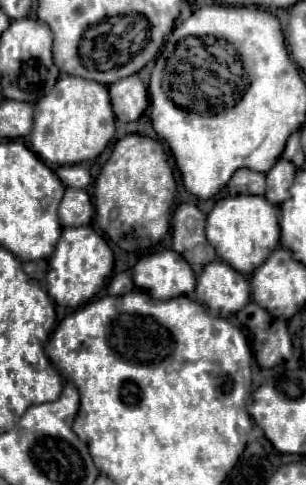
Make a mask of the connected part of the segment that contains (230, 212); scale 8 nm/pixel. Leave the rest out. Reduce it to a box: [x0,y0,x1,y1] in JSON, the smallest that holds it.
[207,196,279,274]

